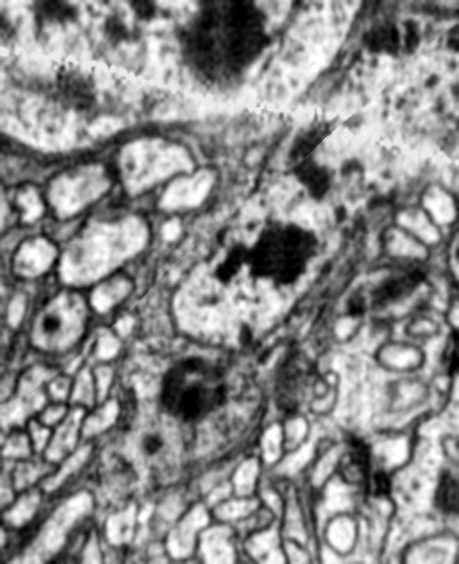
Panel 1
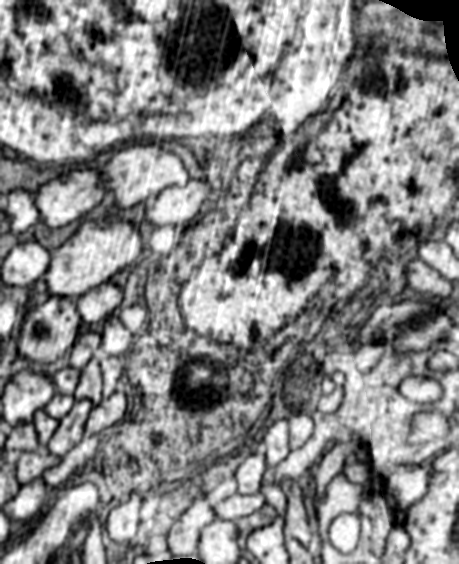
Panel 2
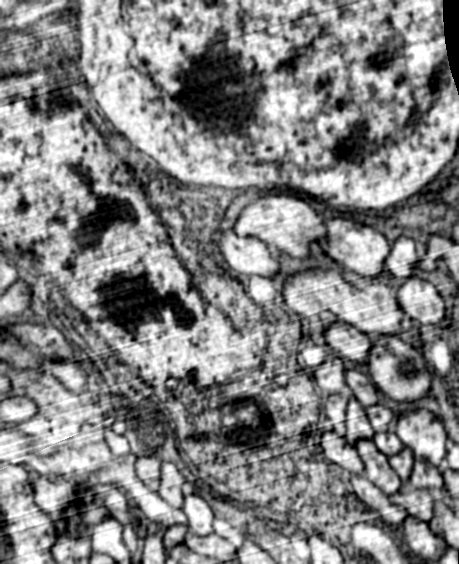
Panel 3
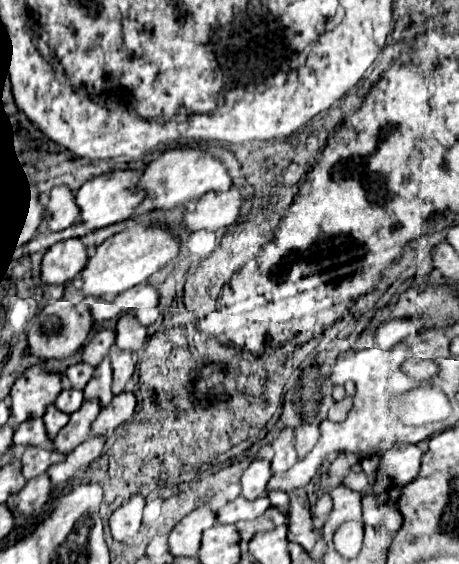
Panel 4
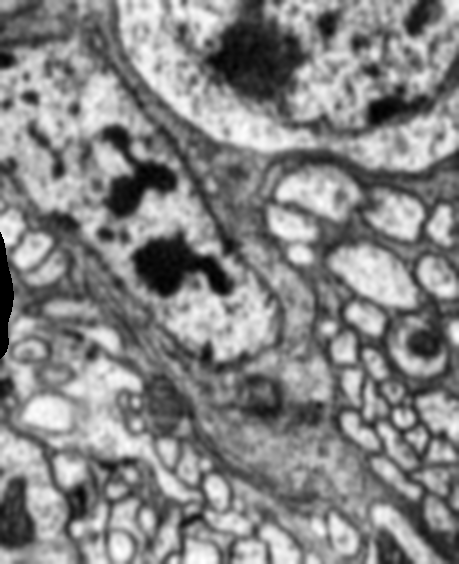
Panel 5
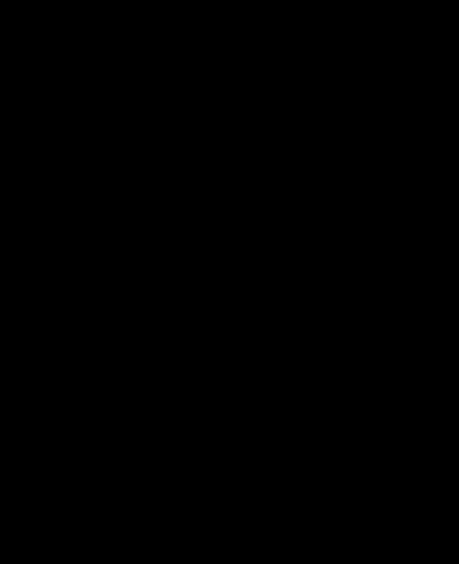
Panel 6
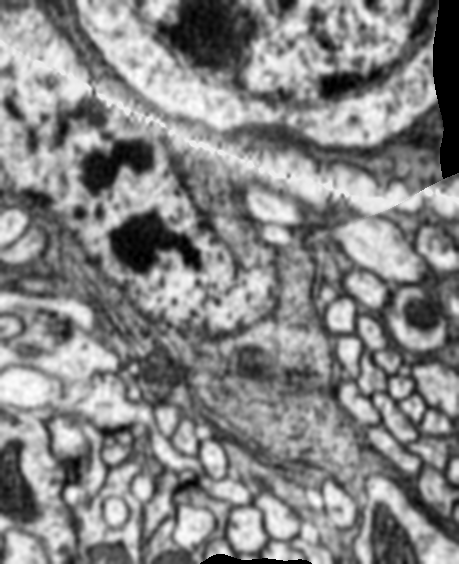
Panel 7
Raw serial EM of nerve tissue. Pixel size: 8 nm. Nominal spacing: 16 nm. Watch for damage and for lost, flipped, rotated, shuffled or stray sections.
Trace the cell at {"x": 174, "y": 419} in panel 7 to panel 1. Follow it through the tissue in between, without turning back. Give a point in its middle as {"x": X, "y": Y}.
{"x": 295, "y": 428}

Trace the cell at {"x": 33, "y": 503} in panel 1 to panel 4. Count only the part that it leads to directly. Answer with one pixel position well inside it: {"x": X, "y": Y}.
{"x": 29, "y": 502}

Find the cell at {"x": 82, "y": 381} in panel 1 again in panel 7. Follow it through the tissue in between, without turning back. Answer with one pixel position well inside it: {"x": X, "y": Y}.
{"x": 373, "y": 381}

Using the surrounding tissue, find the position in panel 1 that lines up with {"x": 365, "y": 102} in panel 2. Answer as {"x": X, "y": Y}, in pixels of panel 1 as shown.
{"x": 376, "y": 59}

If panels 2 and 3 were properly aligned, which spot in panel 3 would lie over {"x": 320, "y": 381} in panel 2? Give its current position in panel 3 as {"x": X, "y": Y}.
{"x": 127, "y": 422}

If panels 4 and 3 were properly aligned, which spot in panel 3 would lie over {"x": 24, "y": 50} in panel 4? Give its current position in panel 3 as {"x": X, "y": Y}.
{"x": 446, "y": 104}

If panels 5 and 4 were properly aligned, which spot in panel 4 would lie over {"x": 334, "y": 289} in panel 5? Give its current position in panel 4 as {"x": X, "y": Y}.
{"x": 166, "y": 276}

